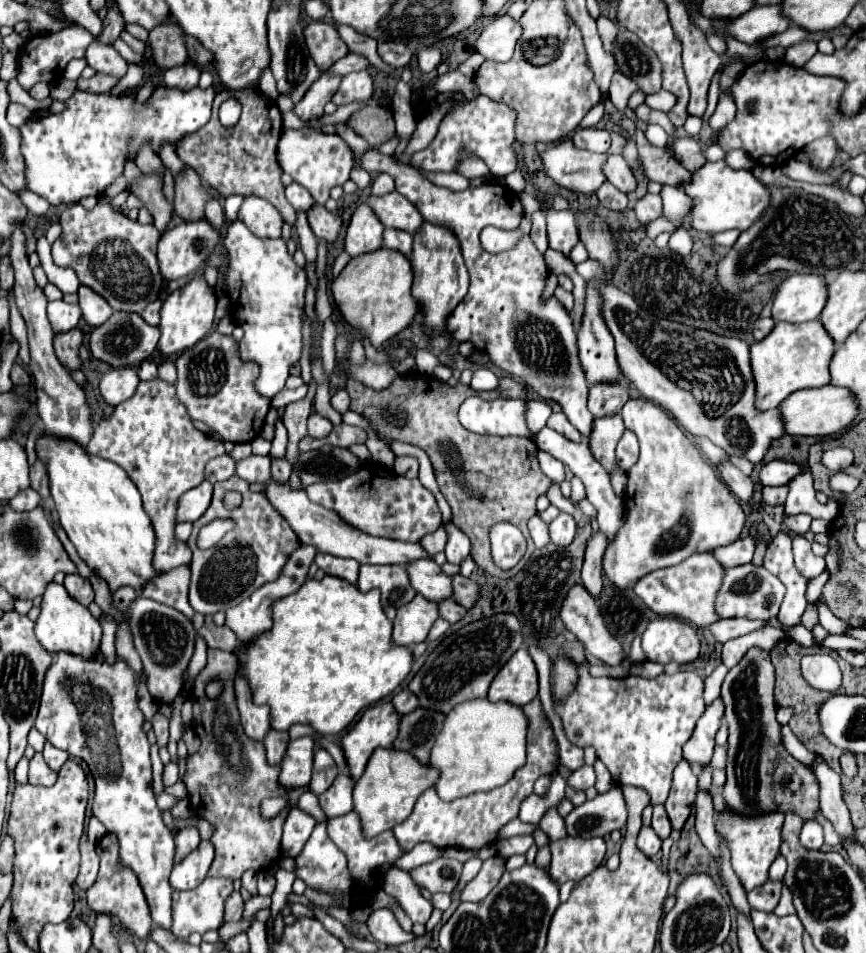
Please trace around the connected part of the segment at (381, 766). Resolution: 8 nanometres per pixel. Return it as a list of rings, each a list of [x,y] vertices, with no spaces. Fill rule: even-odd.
[[[378,748],[366,766],[366,772],[354,784],[354,810],[362,818],[362,830],[366,836],[378,836],[384,830],[392,830],[406,820],[418,800],[418,796],[434,786],[438,770],[428,764],[418,764],[410,752],[394,752],[394,748]]]

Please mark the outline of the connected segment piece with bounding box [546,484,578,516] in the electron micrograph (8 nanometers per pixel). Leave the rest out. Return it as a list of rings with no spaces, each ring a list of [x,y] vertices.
[[[552,484],[552,486],[548,488],[546,496],[548,496],[550,504],[554,504],[560,512],[566,512],[566,514],[572,514],[572,516],[576,516],[576,514],[578,514],[576,506],[568,506],[568,498],[564,498],[564,496],[562,496],[562,492],[560,492],[558,484]]]

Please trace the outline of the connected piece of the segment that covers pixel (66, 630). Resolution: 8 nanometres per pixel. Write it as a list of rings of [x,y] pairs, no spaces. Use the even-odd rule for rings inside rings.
[[[50,582],[46,586],[46,592],[44,592],[42,602],[40,602],[40,616],[36,620],[34,632],[36,632],[38,642],[52,654],[58,650],[66,650],[72,654],[92,656],[94,652],[98,652],[100,638],[102,638],[102,626],[90,614],[90,610],[86,606],[78,604],[78,600],[74,600],[66,592],[66,588],[62,584],[56,584],[56,582]]]

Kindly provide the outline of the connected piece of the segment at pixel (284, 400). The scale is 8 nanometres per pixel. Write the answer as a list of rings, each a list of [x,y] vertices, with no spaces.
[[[300,386],[300,388],[296,388],[296,390],[288,390],[288,388],[284,388],[282,392],[278,392],[274,398],[272,398],[272,406],[274,408],[284,408],[286,404],[290,404],[290,402],[298,402],[298,400],[302,400],[304,396],[306,396],[306,386]]]

